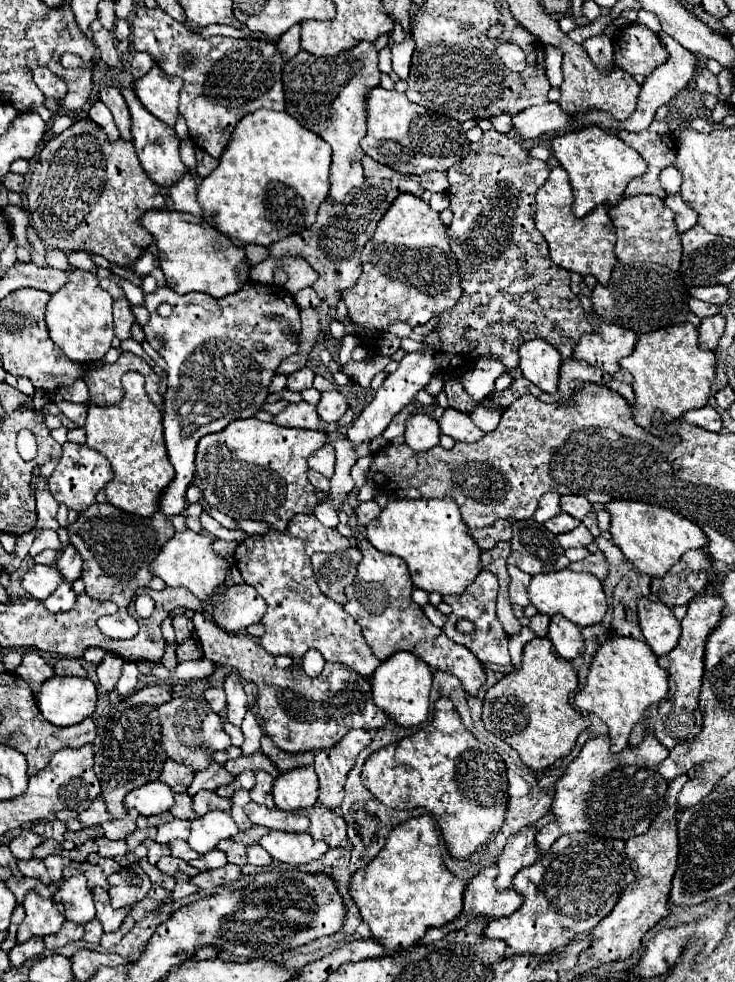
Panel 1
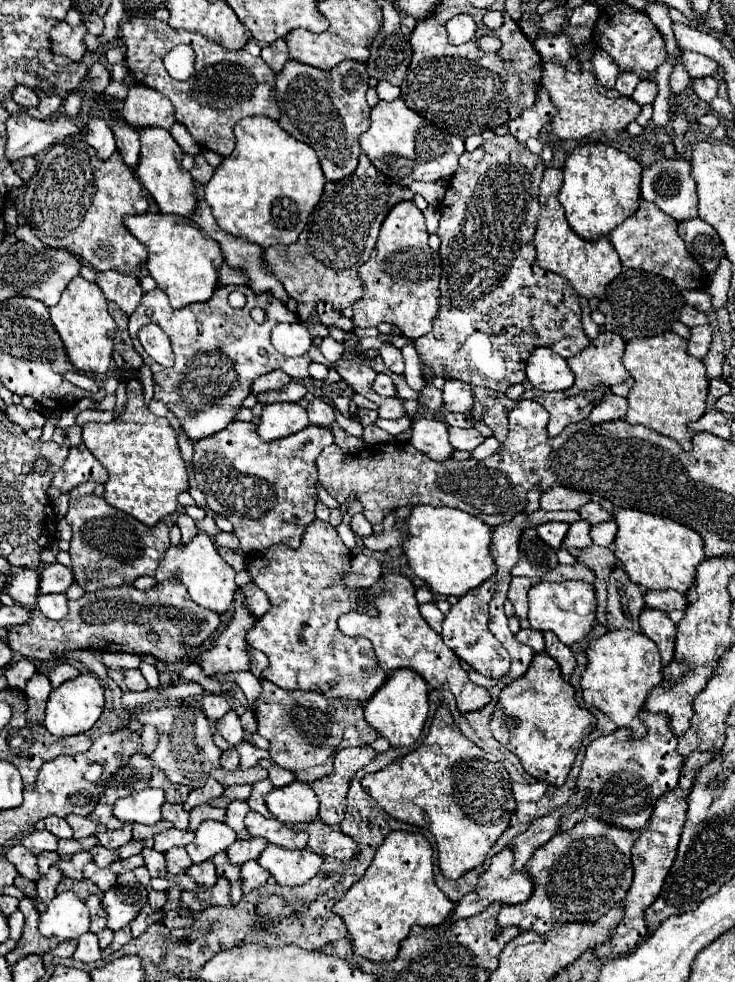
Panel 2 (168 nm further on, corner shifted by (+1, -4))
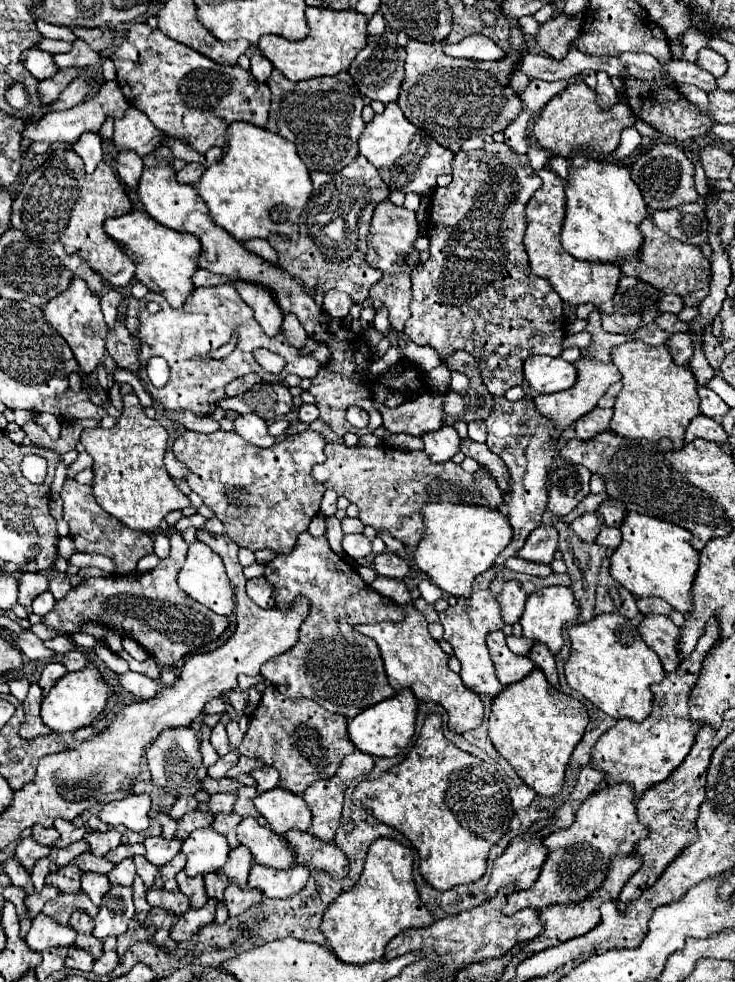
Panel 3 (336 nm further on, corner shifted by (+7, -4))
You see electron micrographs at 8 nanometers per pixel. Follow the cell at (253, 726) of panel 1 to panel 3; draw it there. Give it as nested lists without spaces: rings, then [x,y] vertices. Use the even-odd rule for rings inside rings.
[[[241,756],[241,758],[239,758],[239,764],[237,764],[235,768],[231,768],[231,770],[227,772],[227,776],[229,776],[229,778],[237,778],[237,776],[241,776],[241,774],[249,774],[251,770],[261,768],[261,766],[263,766],[263,762],[261,762],[261,760]]]

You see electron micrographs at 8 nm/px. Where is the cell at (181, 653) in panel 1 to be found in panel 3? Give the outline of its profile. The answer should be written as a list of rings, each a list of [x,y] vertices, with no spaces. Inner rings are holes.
[[[71,650],[71,652],[67,652],[67,654],[63,656],[63,666],[65,666],[69,672],[83,668],[87,662],[89,662],[89,660],[85,658],[83,652],[75,652],[75,650]]]

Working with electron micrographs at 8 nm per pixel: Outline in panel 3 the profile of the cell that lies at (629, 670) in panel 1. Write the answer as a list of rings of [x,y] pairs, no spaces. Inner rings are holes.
[[[619,612],[613,614],[599,614],[583,624],[573,624],[567,628],[569,640],[571,640],[571,654],[565,664],[565,678],[567,684],[581,692],[591,704],[595,704],[599,710],[613,718],[631,718],[631,720],[645,720],[651,714],[653,708],[653,692],[651,684],[657,684],[665,678],[665,672],[661,668],[659,656],[641,640],[637,628],[631,624],[629,618],[625,618]]]

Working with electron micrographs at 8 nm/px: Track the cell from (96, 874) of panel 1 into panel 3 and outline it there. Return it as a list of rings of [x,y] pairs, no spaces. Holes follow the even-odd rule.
[[[77,892],[77,894],[57,894],[57,898],[45,904],[43,914],[53,918],[57,924],[69,924],[69,918],[75,910],[83,910],[91,918],[95,918],[99,912],[99,908],[89,900],[87,894]]]

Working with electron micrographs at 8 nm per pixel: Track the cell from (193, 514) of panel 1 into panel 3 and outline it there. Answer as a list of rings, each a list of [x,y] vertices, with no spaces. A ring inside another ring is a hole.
[[[171,532],[171,554],[161,560],[155,570],[145,574],[131,572],[125,576],[113,574],[105,578],[85,578],[75,590],[69,590],[69,594],[55,604],[53,612],[49,612],[43,622],[49,628],[73,634],[79,630],[83,620],[95,620],[103,626],[119,630],[121,634],[133,636],[155,660],[173,666],[183,656],[215,642],[229,626],[225,616],[219,616],[203,604],[191,600],[191,596],[177,586],[177,574],[185,562],[185,556],[187,544],[181,532]]]

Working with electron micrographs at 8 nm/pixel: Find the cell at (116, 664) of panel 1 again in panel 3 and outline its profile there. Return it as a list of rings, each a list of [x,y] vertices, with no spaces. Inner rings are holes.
[[[127,672],[127,674],[119,676],[119,684],[127,692],[131,692],[143,700],[149,700],[159,692],[159,682],[143,676],[143,674],[137,674],[137,672]]]

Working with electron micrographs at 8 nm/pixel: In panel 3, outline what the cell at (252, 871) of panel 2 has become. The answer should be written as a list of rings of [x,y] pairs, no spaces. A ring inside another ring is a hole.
[[[233,884],[227,886],[225,896],[223,896],[225,906],[227,906],[227,910],[229,910],[229,916],[239,916],[241,912],[245,912],[245,910],[249,910],[251,906],[259,904],[261,898],[263,898],[263,896],[261,896],[257,890],[249,888],[249,886],[245,886],[245,888],[233,888]]]

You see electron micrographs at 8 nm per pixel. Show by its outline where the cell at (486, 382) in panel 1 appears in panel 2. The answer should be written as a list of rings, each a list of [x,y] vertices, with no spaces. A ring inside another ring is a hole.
[[[447,380],[443,388],[443,410],[467,412],[473,408],[473,386],[461,380]]]

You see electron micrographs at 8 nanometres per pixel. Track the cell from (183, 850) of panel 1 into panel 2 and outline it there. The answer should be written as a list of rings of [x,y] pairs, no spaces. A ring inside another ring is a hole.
[[[179,846],[167,850],[165,858],[167,858],[167,870],[173,872],[173,874],[181,874],[181,872],[185,872],[193,864],[191,858],[187,856],[187,850],[179,848]]]

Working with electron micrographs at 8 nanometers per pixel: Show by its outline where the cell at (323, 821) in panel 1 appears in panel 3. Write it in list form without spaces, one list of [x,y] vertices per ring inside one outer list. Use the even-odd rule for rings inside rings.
[[[289,830],[285,834],[285,840],[295,850],[297,864],[323,870],[335,880],[341,880],[349,874],[349,862],[335,844],[325,844],[315,836],[311,836],[309,832],[297,832],[297,830]]]

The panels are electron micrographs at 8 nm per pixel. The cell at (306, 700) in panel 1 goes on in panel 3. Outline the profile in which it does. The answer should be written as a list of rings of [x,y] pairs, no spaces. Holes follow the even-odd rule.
[[[267,686],[249,718],[249,730],[239,746],[239,754],[261,758],[265,766],[273,766],[279,772],[279,786],[299,796],[313,782],[333,778],[341,760],[355,750],[345,728],[347,718],[327,712],[307,698],[283,698],[275,686]]]

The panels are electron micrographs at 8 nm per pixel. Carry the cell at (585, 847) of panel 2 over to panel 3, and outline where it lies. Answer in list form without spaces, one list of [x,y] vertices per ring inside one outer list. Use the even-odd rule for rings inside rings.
[[[615,784],[609,788],[601,788],[591,794],[581,808],[575,812],[573,826],[565,830],[557,830],[549,834],[543,844],[549,848],[547,862],[535,884],[527,890],[517,890],[507,898],[507,906],[503,912],[507,916],[515,914],[523,908],[543,910],[555,902],[573,902],[585,900],[591,896],[601,880],[605,880],[605,872],[615,856],[629,854],[635,844],[649,834],[649,828],[639,822],[635,814],[635,792],[629,784]]]

